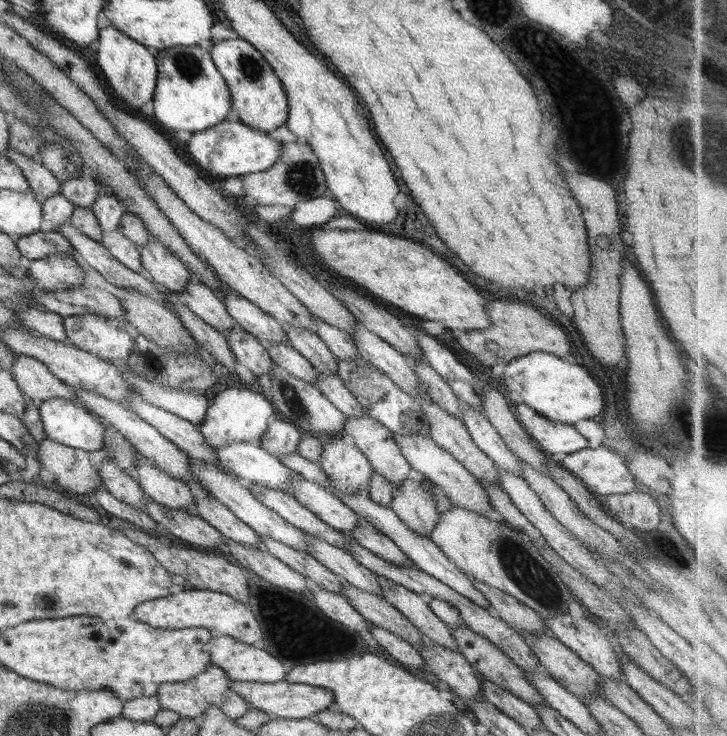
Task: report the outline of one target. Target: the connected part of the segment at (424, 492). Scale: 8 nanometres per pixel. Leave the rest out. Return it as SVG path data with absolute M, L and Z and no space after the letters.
M408 478L398 483L389 507L412 531L424 537L430 537L440 520L436 499L428 489L424 489L422 481Z

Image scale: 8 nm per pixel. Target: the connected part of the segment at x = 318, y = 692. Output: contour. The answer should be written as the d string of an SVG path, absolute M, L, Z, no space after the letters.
M230 681L230 689L248 701L252 708L264 710L270 718L296 720L310 718L317 712L322 712L333 707L335 695L326 689L318 686L293 684L280 681L273 684L261 684L261 682Z

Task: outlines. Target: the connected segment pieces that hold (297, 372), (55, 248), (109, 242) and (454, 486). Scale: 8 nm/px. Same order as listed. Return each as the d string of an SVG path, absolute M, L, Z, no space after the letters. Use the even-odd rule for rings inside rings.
M288 342L270 343L267 351L278 366L286 369L294 376L316 385L317 370Z
M39 231L38 233L18 238L15 244L22 258L25 257L30 262L48 258L52 254L77 256L76 250L70 245L70 241L59 232Z
M103 232L100 242L118 262L134 273L141 273L144 269L141 264L141 248L132 239L122 232Z
M393 433L393 439L399 446L404 458L410 463L410 467L422 473L426 479L432 483L440 486L449 498L452 506L462 507L466 510L474 511L474 513L478 513L479 515L488 516L488 512L492 509L488 492L486 492L483 485L476 480L474 475L450 453L440 448L434 440L424 435L402 436L396 433Z

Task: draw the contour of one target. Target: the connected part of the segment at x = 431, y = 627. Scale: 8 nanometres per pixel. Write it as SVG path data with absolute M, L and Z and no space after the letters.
M377 575L382 586L382 596L396 607L424 635L430 637L438 645L458 651L456 640L452 636L452 628L444 624L424 602L417 592L399 585L382 575Z

